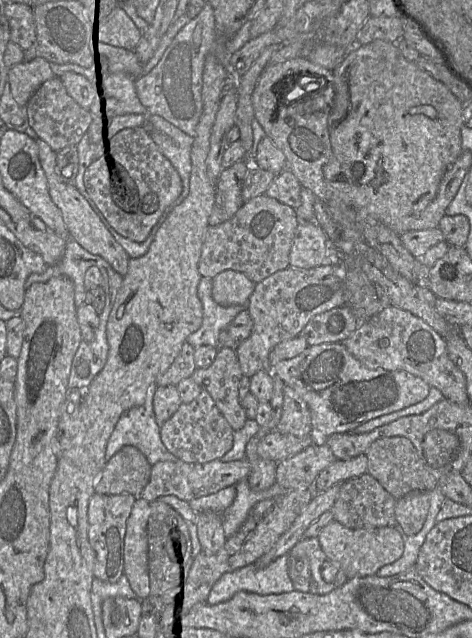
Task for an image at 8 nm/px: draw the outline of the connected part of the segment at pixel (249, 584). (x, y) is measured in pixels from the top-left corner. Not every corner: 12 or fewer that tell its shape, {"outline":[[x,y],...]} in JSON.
{"outline":[[289,553],[270,565],[250,564],[223,574],[207,603],[244,591],[281,594],[295,588]]}

